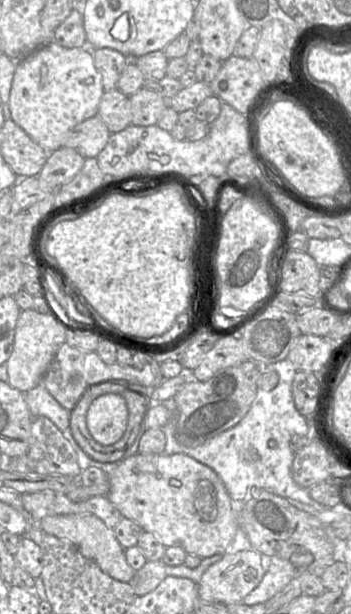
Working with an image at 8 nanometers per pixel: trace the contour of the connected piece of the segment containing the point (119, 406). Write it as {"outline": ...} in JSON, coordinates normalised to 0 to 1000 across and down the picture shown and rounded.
{"outline":[[[328,640],[274,648],[245,676],[245,694],[259,712],[288,725],[319,725],[353,708],[365,689],[356,650]]]}

